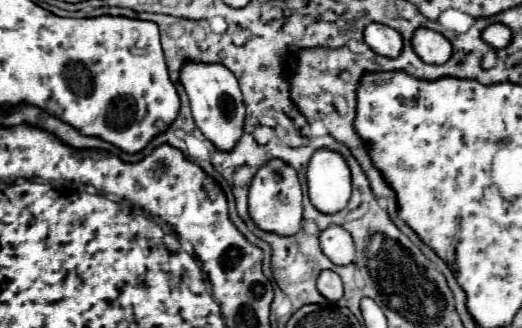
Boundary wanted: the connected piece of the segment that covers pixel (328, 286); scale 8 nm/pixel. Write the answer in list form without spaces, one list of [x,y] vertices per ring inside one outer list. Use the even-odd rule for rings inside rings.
[[[324,270],[324,272],[320,272],[320,278],[318,278],[318,290],[330,302],[338,302],[344,294],[344,284],[336,272]]]

